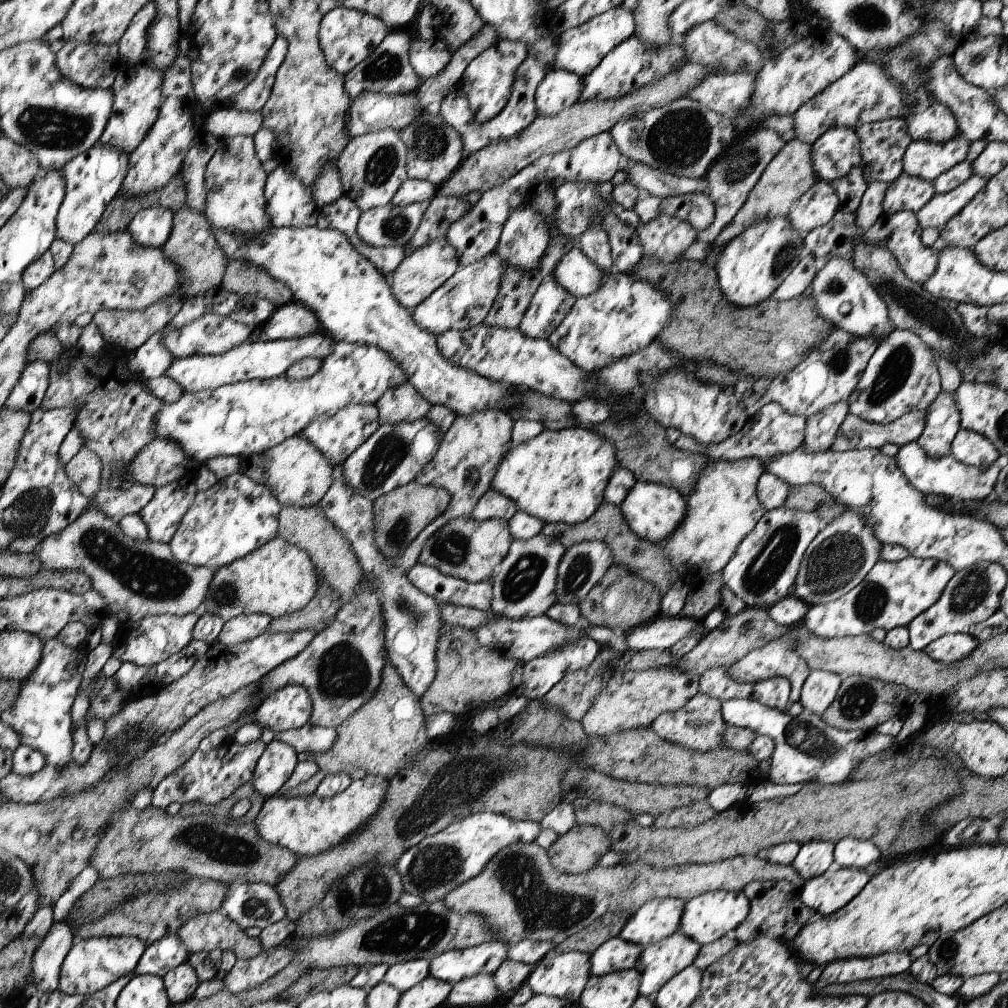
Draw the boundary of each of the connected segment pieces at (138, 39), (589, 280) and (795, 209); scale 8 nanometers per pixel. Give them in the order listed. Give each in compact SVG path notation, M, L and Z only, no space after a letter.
M149 2L136 14L132 24L126 29L124 36L117 43L118 54L120 54L124 67L131 66L144 60L146 49L146 34L150 24L156 20L156 4Z
M574 246L558 260L552 278L577 298L597 292L607 278L606 274L580 250Z
M817 180L792 206L788 220L792 228L803 236L824 226L840 208L840 201L832 183Z

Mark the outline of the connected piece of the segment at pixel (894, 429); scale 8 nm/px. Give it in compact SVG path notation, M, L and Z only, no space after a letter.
M926 409L908 412L888 424L871 423L859 416L848 413L842 421L836 440L832 444L833 451L879 449L884 444L906 446L916 442L926 426Z

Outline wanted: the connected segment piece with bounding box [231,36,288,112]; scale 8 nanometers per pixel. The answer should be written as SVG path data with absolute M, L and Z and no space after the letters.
M278 36L274 41L273 48L270 49L269 56L266 57L265 64L262 65L261 72L246 86L233 102L231 108L236 108L240 112L258 112L266 104L274 81L276 73L281 64L285 61L288 50L288 40L284 36Z

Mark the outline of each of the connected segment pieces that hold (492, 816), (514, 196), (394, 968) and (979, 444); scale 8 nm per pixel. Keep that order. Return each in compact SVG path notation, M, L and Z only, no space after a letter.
M484 810L450 824L434 836L426 836L398 858L395 869L401 876L404 892L423 897L429 903L442 902L454 888L486 870L486 864L500 850L513 844L534 843L540 832L539 822L515 821L506 815Z
M610 130L586 138L578 146L570 150L562 150L556 154L538 157L538 160L528 164L512 178L509 178L484 192L470 192L466 196L459 196L462 200L476 204L474 210L470 210L464 218L460 218L454 224L450 223L450 228L446 233L446 240L456 249L458 255L458 268L466 268L472 262L478 262L486 256L494 253L500 240L504 224L508 222L508 217L519 207L526 205L534 198L534 194L540 189L550 189L555 191L566 182L608 182L616 174L616 170L622 165L624 156L618 150L616 142L610 134Z
M416 958L389 966L382 982L388 982L390 986L398 988L403 993L422 982L429 974L430 961L426 958Z
M962 428L952 441L950 453L968 466L982 467L992 466L1000 455L994 443L985 436Z

